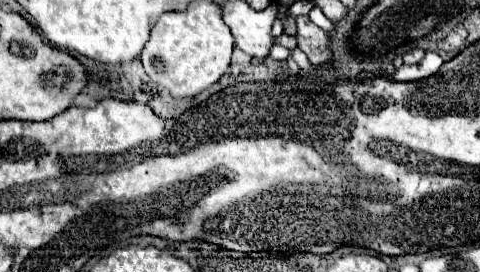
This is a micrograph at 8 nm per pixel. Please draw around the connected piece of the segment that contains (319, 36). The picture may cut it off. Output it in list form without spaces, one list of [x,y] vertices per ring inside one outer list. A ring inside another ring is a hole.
[[[297,17],[297,41],[299,49],[309,57],[313,65],[325,63],[333,57],[331,49],[331,37],[327,31],[319,29],[315,23],[309,21],[309,17]]]

